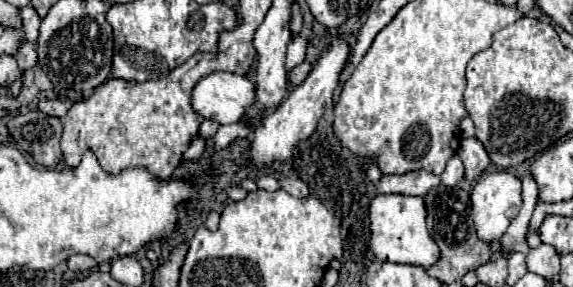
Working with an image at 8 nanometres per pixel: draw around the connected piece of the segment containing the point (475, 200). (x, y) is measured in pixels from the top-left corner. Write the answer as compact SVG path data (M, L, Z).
M510 172L484 174L478 180L478 184L474 186L474 190L470 194L470 202L472 202L472 218L474 218L478 238L486 244L500 242L500 238L506 234L510 222L518 216L518 212L522 208L522 184Z

